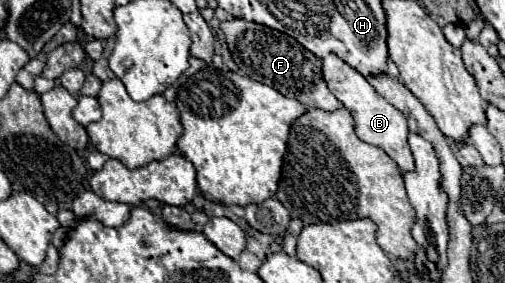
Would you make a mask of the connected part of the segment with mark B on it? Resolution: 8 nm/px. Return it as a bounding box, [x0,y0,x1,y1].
[322,54,414,170]

